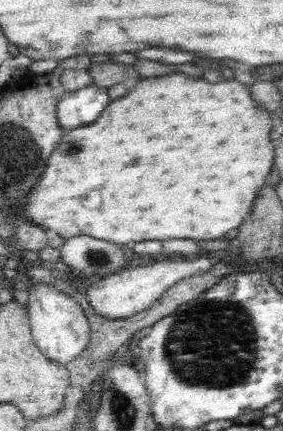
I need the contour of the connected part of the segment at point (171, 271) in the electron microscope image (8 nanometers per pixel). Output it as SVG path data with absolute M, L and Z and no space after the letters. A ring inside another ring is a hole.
M189 256L187 259L167 259L167 261L151 261L141 267L131 267L123 271L117 271L113 275L101 278L93 283L87 291L85 297L89 307L107 319L123 319L135 315L139 311L149 309L149 306L157 301L177 280L190 278L192 275L205 273L213 267L213 261L207 257Z

